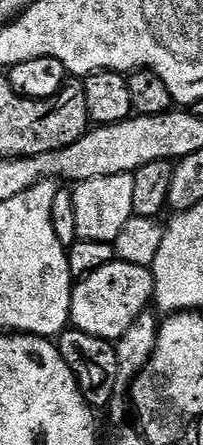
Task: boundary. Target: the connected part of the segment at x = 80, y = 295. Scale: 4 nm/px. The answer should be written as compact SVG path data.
M115 261L96 269L96 273L79 278L72 292L70 321L73 330L92 333L92 337L116 341L128 333L136 317L147 314L154 303L154 272L140 265Z

